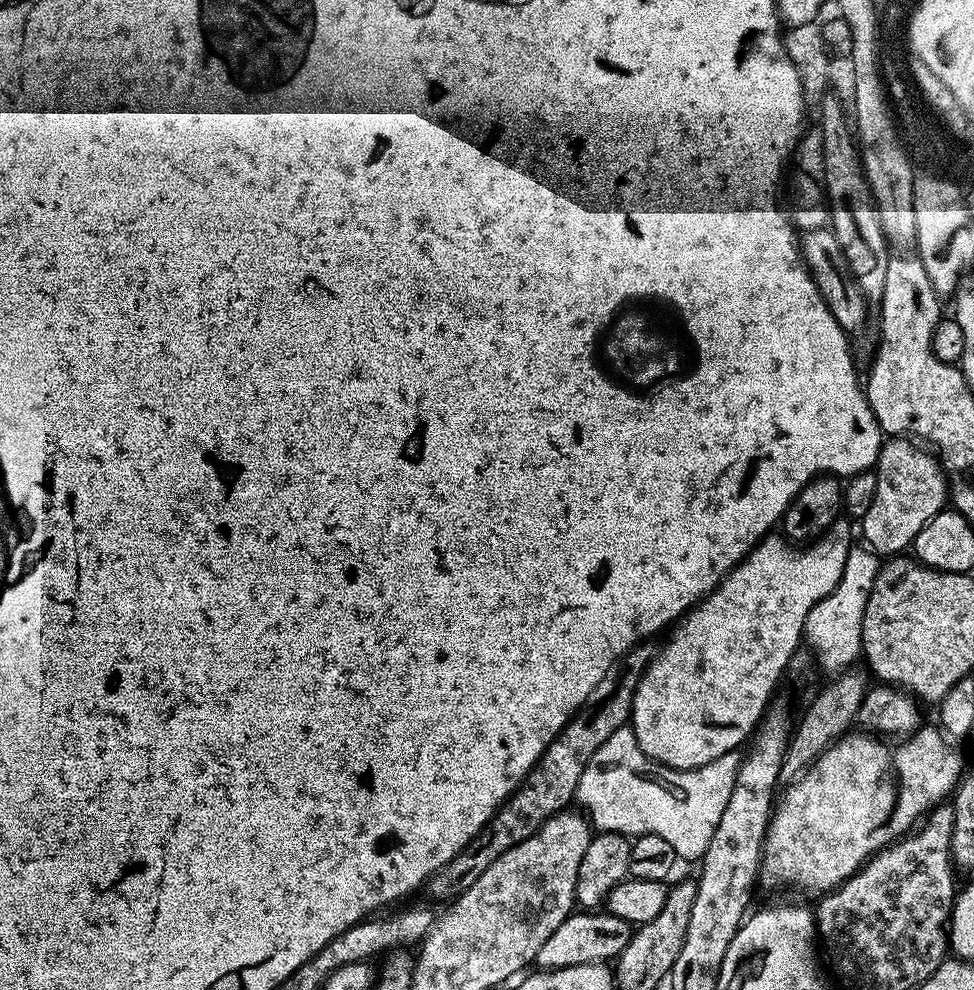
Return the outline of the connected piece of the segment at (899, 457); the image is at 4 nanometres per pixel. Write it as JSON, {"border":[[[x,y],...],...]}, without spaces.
{"border":[[[908,438],[885,439],[880,445],[874,471],[874,502],[870,502],[870,510],[866,510],[859,524],[864,531],[863,543],[877,556],[891,558],[911,549],[922,526],[926,526],[934,514],[945,511],[950,500],[948,477],[939,459],[927,447]]]}

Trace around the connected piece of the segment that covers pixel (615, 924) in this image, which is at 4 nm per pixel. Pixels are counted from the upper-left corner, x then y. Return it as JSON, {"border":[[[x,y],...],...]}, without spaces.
{"border":[[[606,910],[573,911],[572,915],[564,919],[562,926],[558,926],[558,930],[554,930],[554,934],[550,934],[546,942],[542,942],[542,950],[538,950],[534,961],[535,967],[540,970],[551,970],[615,961],[620,951],[627,946],[633,931],[633,925],[627,924],[625,920]]]}

